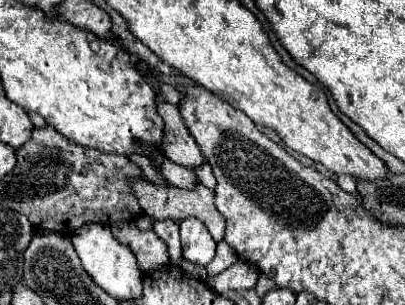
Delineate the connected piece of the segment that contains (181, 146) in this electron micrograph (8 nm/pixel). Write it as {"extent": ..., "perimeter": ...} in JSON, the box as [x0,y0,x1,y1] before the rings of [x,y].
{"extent":[158,102,204,168],"perimeter":[[[168,102],[158,104],[158,114],[166,122],[164,130],[164,154],[168,160],[182,164],[186,168],[200,166],[204,162],[202,152],[198,144],[194,142],[194,136],[186,130],[186,124],[182,122],[182,116],[178,114],[176,106]]]}

